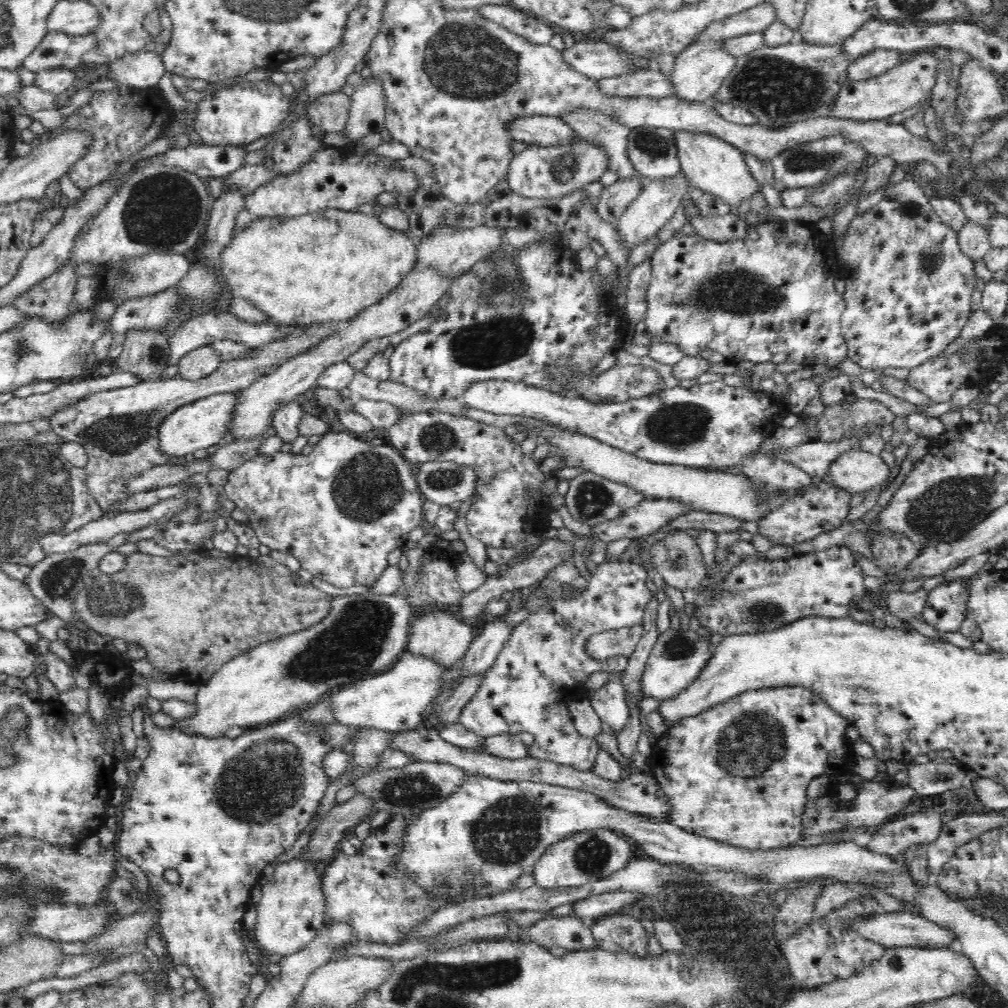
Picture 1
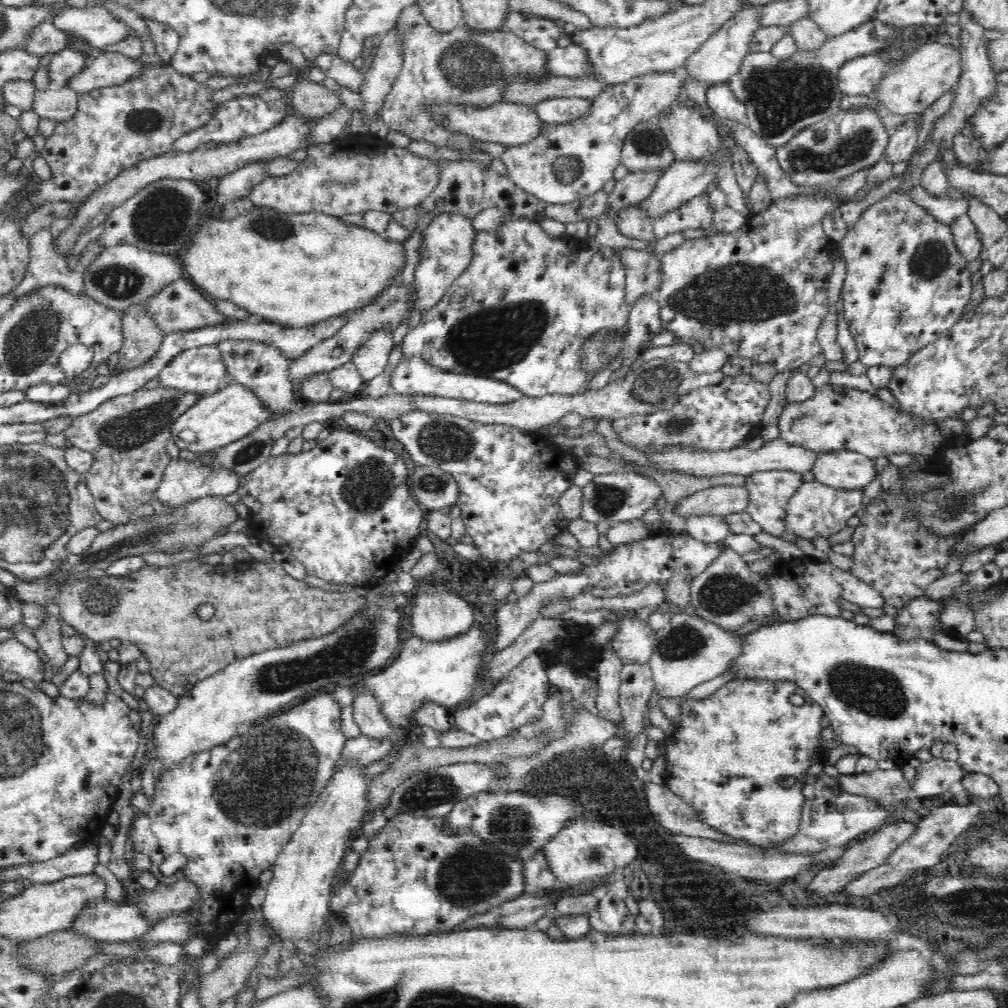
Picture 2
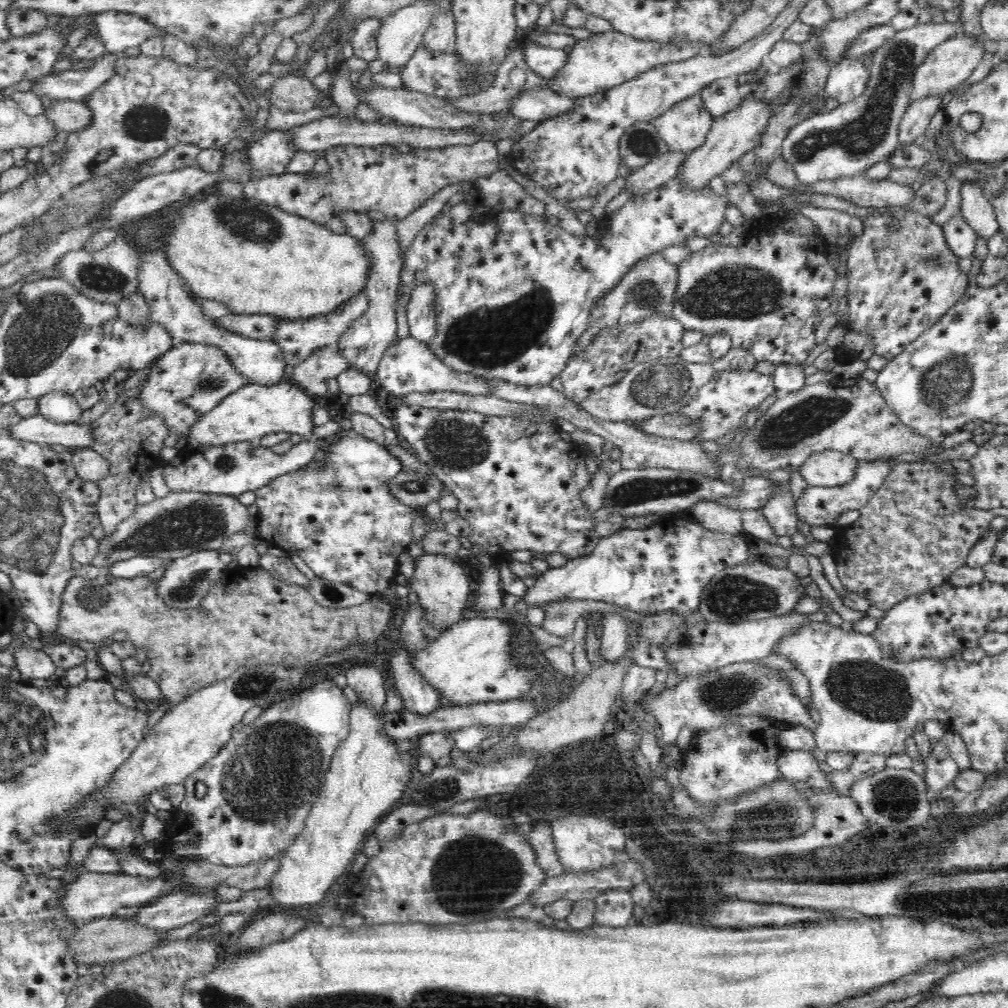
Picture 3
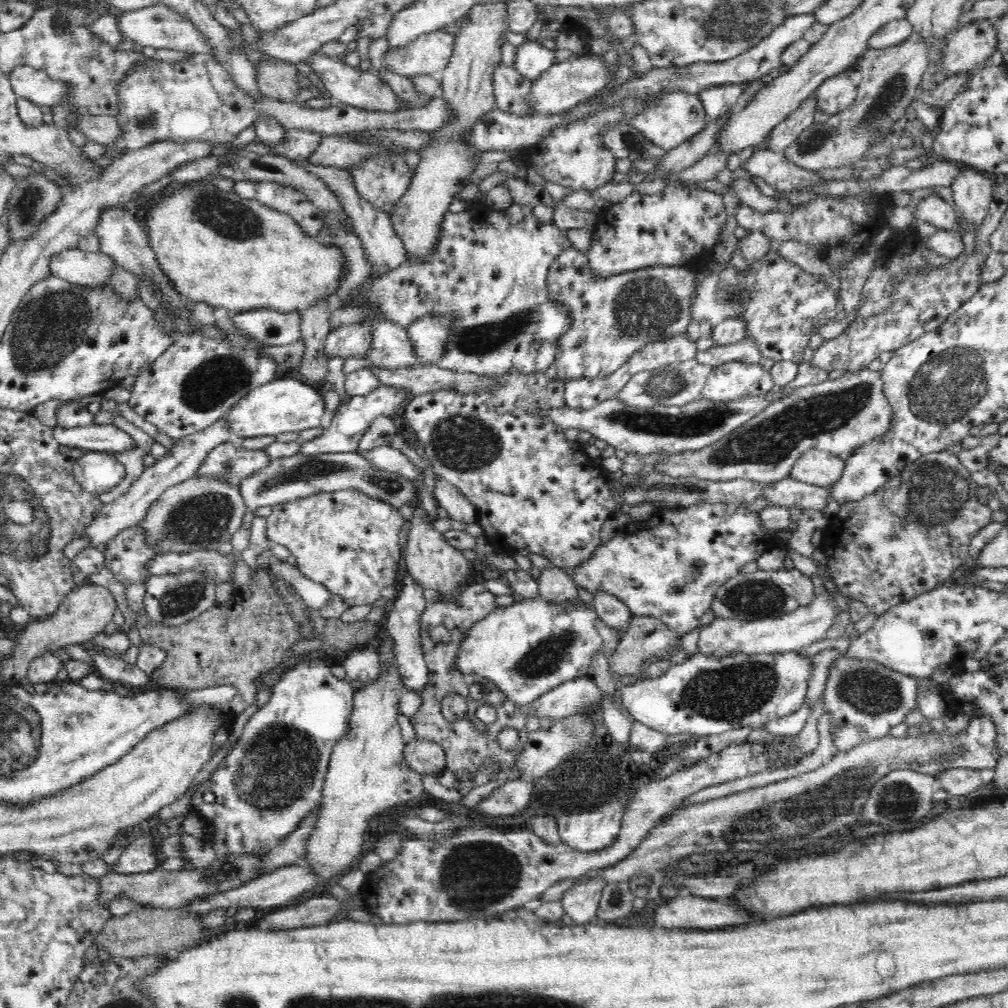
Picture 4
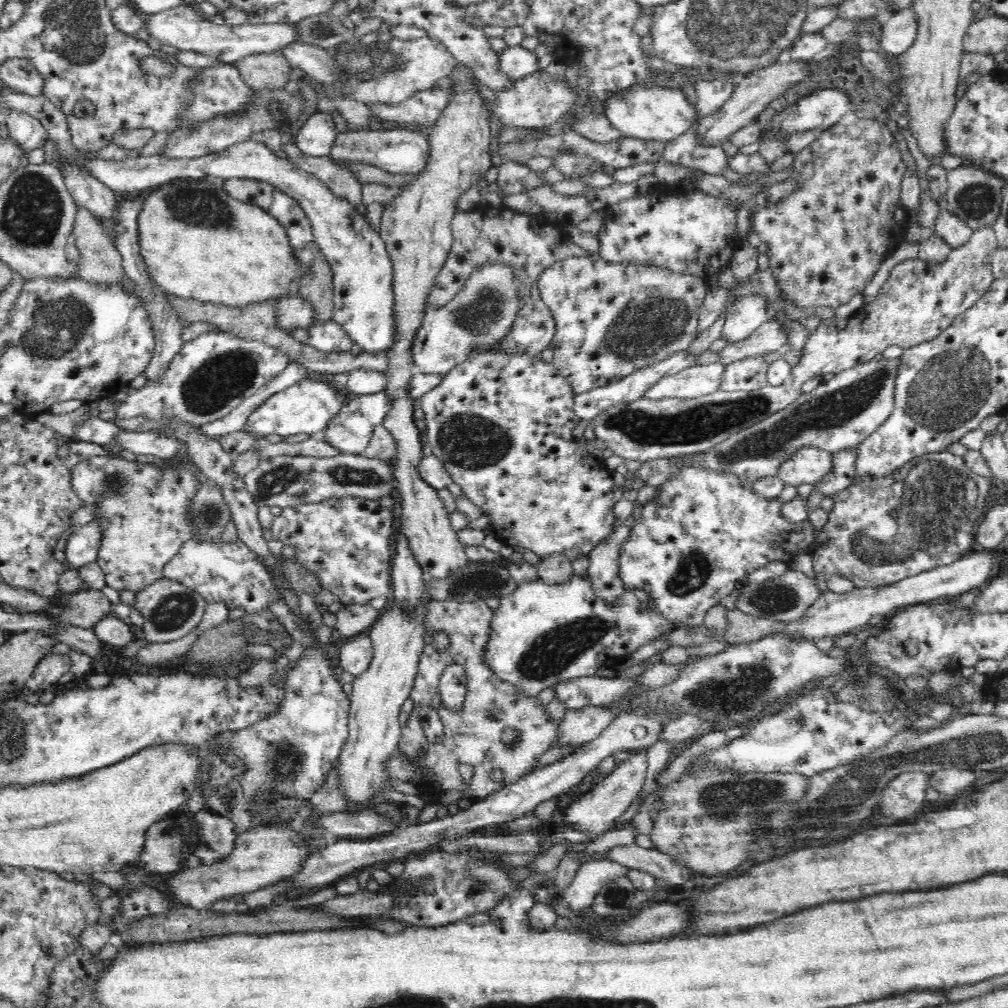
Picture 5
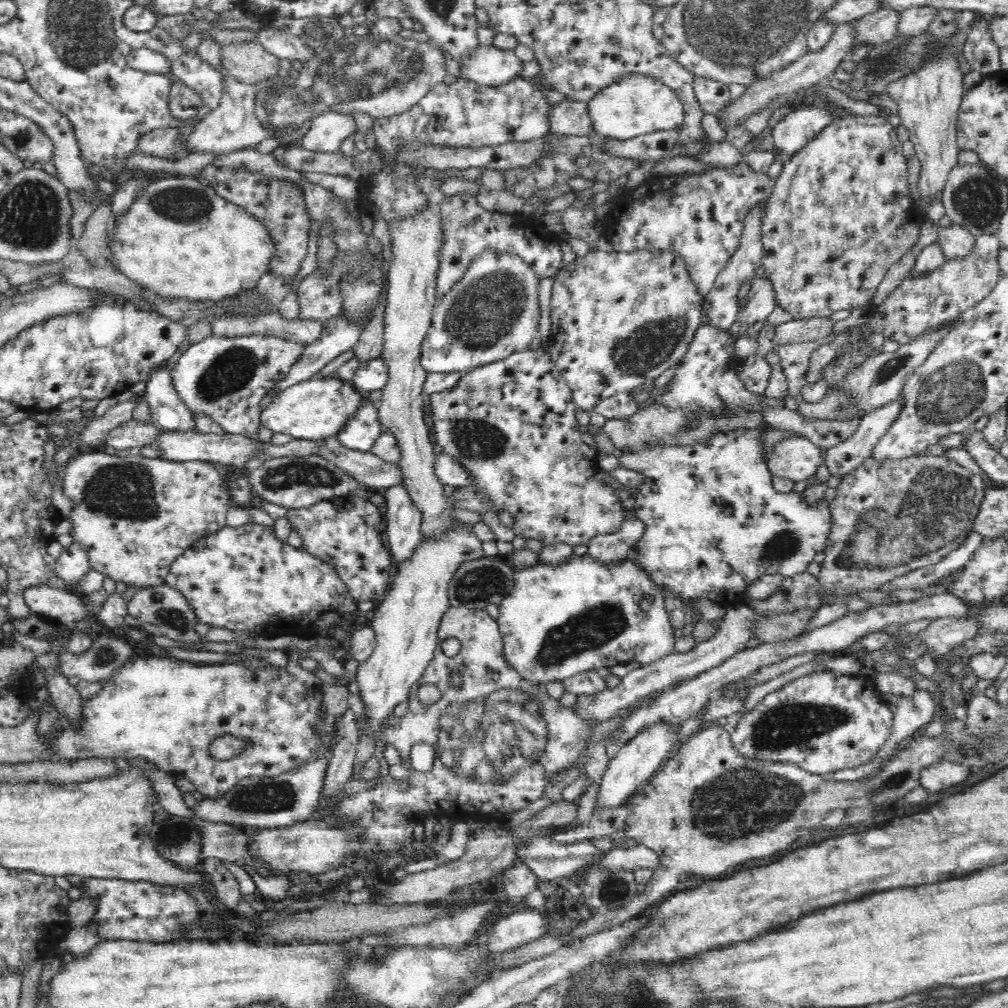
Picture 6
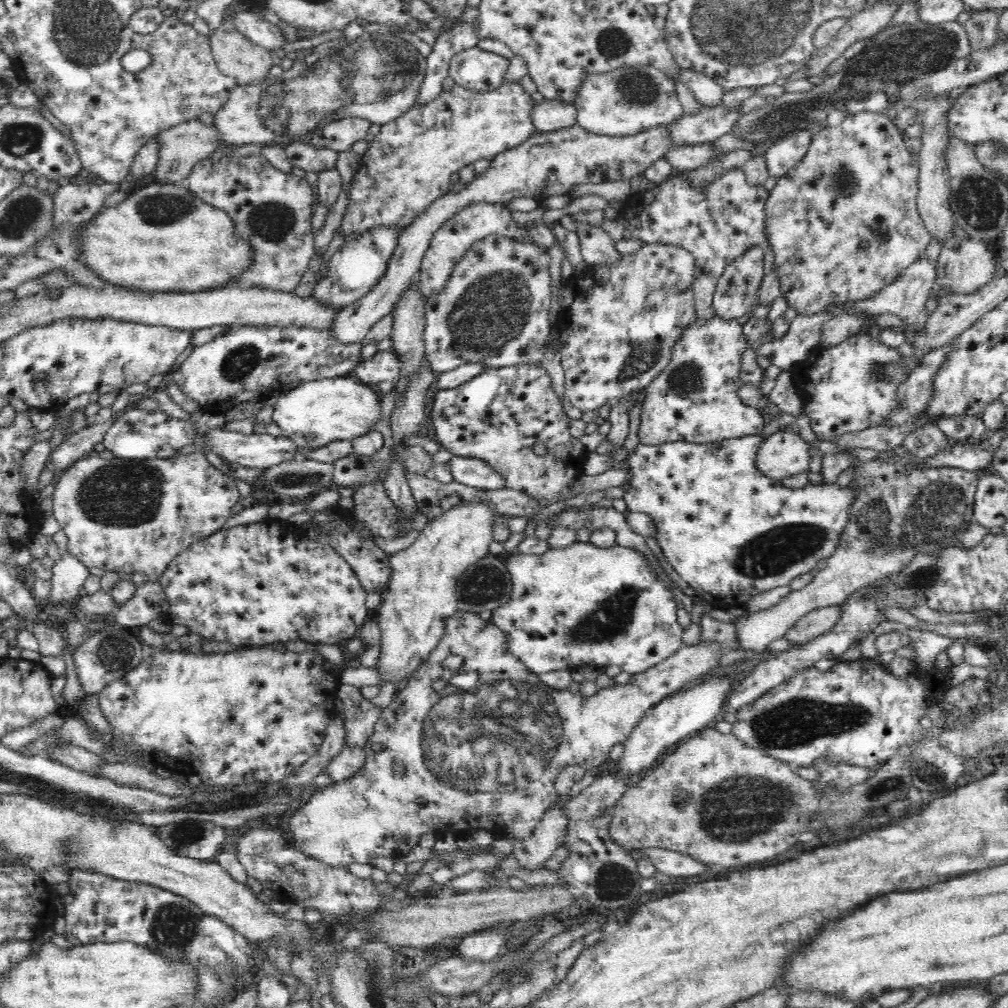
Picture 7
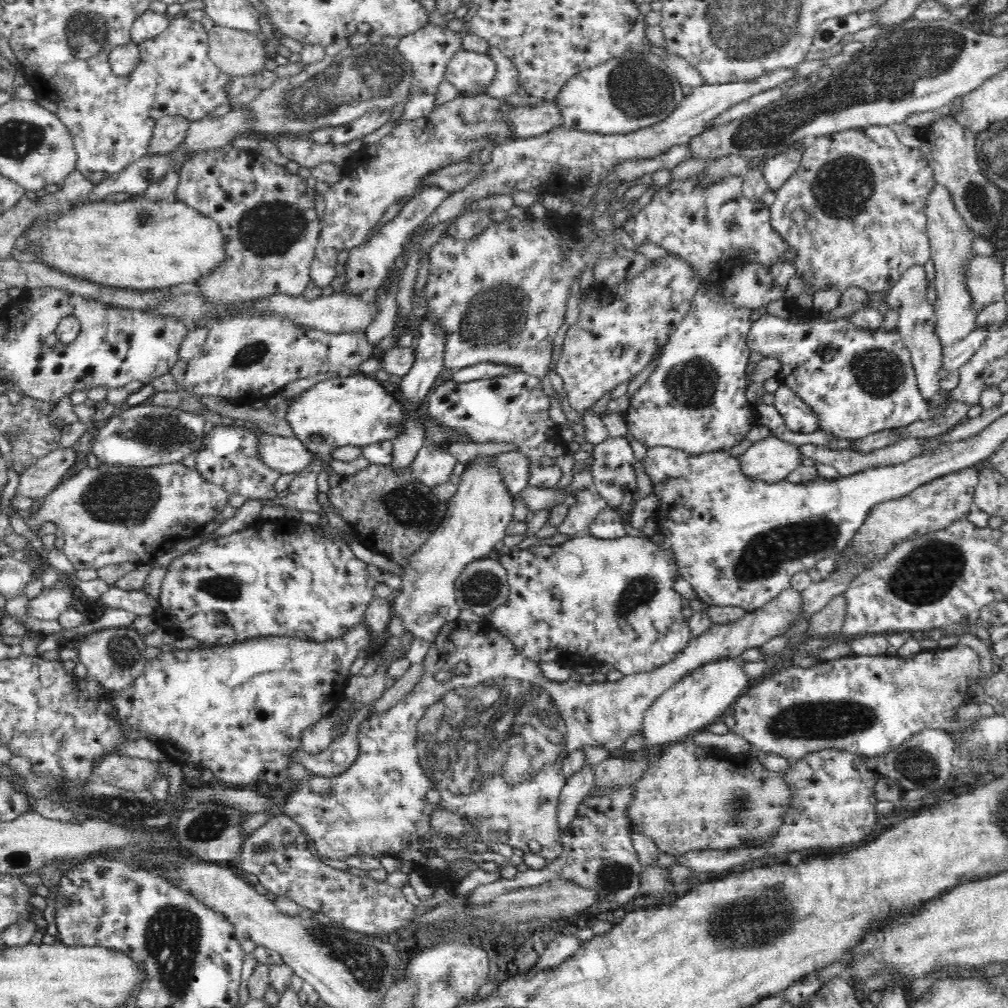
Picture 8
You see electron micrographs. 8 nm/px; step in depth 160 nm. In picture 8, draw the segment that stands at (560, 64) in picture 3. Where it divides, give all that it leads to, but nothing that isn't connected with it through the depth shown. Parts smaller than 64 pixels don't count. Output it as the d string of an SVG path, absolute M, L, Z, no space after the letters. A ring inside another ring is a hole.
M460 48L446 66L444 80L452 83L461 94L481 95L497 73L496 61L488 53Z

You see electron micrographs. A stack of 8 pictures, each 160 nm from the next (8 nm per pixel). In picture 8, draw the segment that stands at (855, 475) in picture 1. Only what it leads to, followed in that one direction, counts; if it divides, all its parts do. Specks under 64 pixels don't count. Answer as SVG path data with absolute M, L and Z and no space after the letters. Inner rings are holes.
M771 434L748 447L740 456L742 471L751 478L777 483L802 464L800 443L790 443Z

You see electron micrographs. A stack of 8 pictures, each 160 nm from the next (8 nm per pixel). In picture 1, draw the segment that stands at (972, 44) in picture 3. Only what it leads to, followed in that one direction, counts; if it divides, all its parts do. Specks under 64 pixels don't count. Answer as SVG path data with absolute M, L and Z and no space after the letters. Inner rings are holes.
M926 50L919 52L911 59L902 60L898 66L862 80L846 80L839 88L835 101L829 106L825 116L843 120L883 121L904 110L916 108L920 102L926 102L936 84L940 60Z

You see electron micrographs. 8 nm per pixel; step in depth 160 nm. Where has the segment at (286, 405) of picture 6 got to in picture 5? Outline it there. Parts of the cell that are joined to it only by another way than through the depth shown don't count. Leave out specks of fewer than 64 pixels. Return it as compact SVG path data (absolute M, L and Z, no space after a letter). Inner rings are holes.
M304 378L302 382L266 398L248 416L245 431L259 438L268 436L268 434L278 434L282 437L300 433L311 436L319 435L344 406L347 396L347 393L336 393L332 386L325 382Z

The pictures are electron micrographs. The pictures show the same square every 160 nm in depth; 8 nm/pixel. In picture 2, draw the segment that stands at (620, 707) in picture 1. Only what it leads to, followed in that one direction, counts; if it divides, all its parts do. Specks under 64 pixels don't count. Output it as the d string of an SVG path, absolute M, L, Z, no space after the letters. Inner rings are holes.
M605 646L604 656L596 664L597 697L596 708L606 720L620 726L622 722L622 709L620 709L619 696L621 684L621 670L623 662Z

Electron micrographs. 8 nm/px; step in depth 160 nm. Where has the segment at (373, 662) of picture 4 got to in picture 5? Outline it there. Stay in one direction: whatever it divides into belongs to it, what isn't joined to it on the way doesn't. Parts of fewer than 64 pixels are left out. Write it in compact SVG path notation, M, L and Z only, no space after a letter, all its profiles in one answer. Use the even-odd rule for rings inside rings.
M358 634L350 637L340 649L339 664L356 678L370 668L373 654L374 647L369 635Z

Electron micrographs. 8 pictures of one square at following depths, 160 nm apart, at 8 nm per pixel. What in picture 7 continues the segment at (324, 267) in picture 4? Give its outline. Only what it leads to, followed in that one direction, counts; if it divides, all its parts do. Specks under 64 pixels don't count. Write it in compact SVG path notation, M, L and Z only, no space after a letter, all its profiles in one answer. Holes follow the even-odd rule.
M185 182L153 183L137 187L122 204L103 208L99 215L82 228L80 257L100 277L113 285L148 292L203 292L222 289L248 272L254 264L254 245L240 235L226 210L206 203L192 193Z

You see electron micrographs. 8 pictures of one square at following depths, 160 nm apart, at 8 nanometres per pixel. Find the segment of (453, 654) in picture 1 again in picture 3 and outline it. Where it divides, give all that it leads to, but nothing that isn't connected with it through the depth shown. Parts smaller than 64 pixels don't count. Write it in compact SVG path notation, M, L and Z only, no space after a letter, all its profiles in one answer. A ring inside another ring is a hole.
M422 554L414 560L415 570L409 579L409 588L413 589L417 602L423 612L424 621L436 631L445 631L464 621L464 612L472 608L472 596L469 580L460 565L452 557L443 554Z

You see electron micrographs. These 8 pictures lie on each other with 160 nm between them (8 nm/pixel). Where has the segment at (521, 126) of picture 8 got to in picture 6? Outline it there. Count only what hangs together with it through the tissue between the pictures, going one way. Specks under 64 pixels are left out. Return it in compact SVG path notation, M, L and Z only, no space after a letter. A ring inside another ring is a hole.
M565 98L550 108L550 132L564 136L588 136L594 130L588 103Z

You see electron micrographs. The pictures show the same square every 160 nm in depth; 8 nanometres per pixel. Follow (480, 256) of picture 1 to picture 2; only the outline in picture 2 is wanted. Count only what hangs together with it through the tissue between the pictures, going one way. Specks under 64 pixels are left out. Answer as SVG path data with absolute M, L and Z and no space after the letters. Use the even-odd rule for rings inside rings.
M456 212L436 215L423 232L421 239L417 240L417 244L420 245L419 261L414 272L414 288L420 295L420 298L416 300L416 305L420 312L434 306L452 282L470 266L474 258L476 236L478 236L477 230L472 226L472 221Z

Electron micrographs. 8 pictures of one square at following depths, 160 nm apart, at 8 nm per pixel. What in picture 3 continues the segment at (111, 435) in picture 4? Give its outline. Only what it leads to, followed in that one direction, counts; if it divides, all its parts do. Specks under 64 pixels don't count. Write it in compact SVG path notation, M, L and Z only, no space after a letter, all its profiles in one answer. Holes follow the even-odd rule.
M41 415L22 417L22 420L7 429L7 436L22 442L55 445L62 444L71 451L87 447L91 441L90 424L55 424Z

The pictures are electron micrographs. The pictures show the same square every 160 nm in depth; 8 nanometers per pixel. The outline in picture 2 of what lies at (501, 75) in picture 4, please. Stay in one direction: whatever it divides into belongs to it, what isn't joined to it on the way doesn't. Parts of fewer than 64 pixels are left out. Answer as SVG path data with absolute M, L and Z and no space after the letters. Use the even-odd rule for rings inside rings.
M562 97L541 100L535 111L547 124L570 124L576 120L584 120L590 116L592 99L578 97Z

